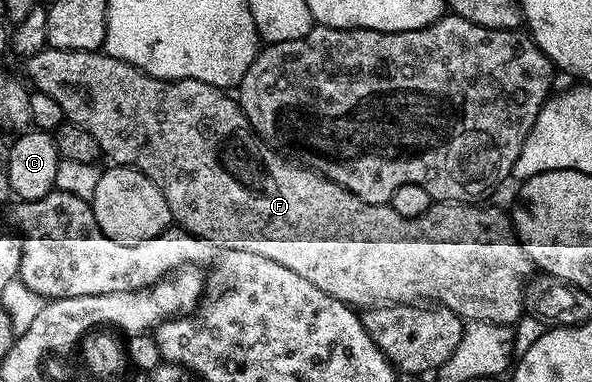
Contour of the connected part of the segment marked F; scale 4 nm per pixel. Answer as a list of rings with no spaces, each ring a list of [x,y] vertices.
[[[45,48],[40,53],[34,53],[31,57],[26,58],[22,62],[23,69],[27,72],[26,80],[30,82],[32,86],[38,92],[44,93],[45,95],[51,96],[54,101],[61,106],[64,118],[70,124],[76,125],[77,127],[85,127],[85,131],[89,131],[89,135],[93,135],[93,139],[97,139],[99,144],[99,152],[104,158],[112,157],[114,164],[119,167],[130,167],[132,169],[140,169],[145,177],[148,177],[153,185],[159,188],[160,193],[165,195],[165,203],[167,204],[167,212],[173,218],[180,230],[186,231],[191,234],[192,237],[200,237],[201,239],[209,239],[215,245],[218,245],[225,249],[236,249],[237,251],[253,251],[253,255],[265,255],[265,259],[273,259],[273,263],[281,263],[281,267],[289,267],[289,271],[297,271],[297,275],[301,275],[309,283],[313,283],[313,287],[319,288],[321,291],[325,291],[325,295],[333,295],[333,299],[341,299],[341,303],[350,305],[359,311],[366,311],[369,309],[377,309],[380,307],[386,307],[388,305],[413,305],[416,303],[434,303],[435,305],[444,305],[449,311],[453,311],[457,316],[462,317],[464,322],[469,321],[484,321],[485,323],[497,323],[498,325],[510,325],[514,326],[516,321],[519,320],[525,313],[523,307],[523,288],[527,285],[529,278],[533,273],[533,266],[531,261],[527,257],[527,252],[523,250],[523,244],[519,242],[519,238],[515,236],[515,227],[510,216],[507,217],[499,209],[482,209],[479,203],[435,203],[432,204],[431,208],[428,209],[425,215],[420,217],[402,217],[397,215],[397,211],[391,209],[390,204],[385,205],[374,205],[373,203],[365,203],[357,195],[353,195],[345,187],[341,187],[337,183],[333,183],[327,177],[322,177],[320,173],[314,173],[311,169],[308,169],[298,163],[292,163],[290,160],[284,158],[282,153],[275,152],[270,145],[265,144],[260,137],[257,135],[257,131],[249,123],[249,119],[243,113],[243,109],[239,105],[238,100],[230,92],[219,89],[215,85],[209,83],[201,83],[197,79],[181,79],[180,81],[164,81],[162,77],[150,77],[145,71],[141,71],[137,67],[133,67],[127,61],[122,61],[116,57],[111,57],[106,51],[96,51],[90,53],[89,51],[69,51],[68,49],[53,49]]]

